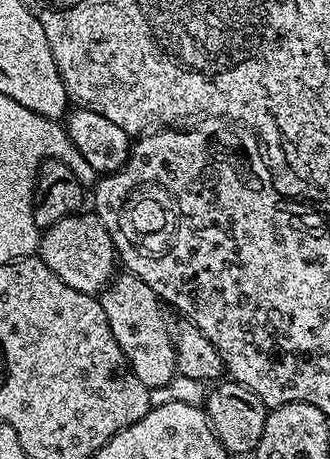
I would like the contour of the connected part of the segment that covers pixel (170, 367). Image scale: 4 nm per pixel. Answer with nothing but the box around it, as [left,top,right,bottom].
[100,271,177,389]

